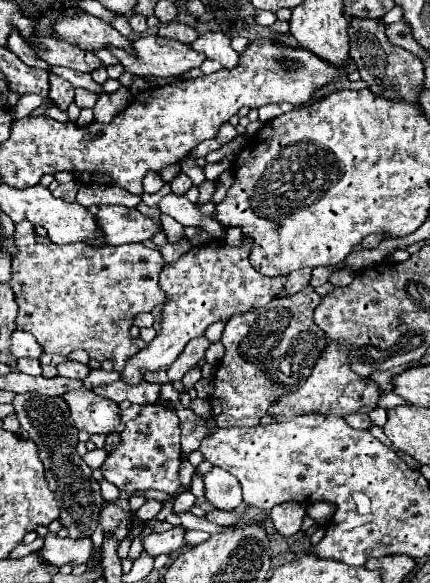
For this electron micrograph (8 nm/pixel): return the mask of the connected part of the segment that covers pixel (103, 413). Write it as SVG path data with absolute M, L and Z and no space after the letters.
M86 387L66 391L62 399L68 403L70 415L80 431L108 435L120 425L120 407L110 399L94 395L94 391Z

